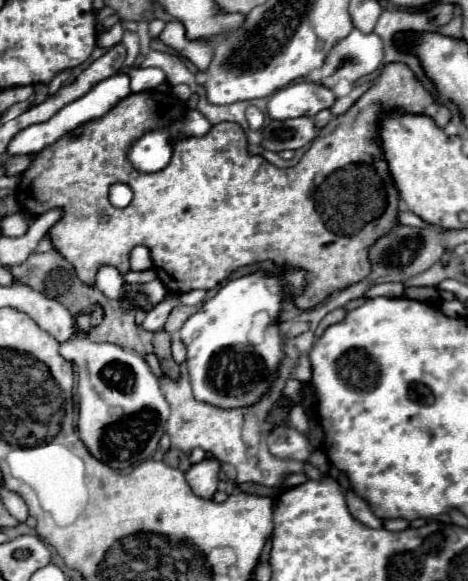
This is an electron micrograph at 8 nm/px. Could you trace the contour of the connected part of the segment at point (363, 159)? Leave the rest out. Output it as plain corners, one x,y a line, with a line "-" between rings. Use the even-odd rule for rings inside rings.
386,64
378,76
378,80
368,88
368,92
342,116
336,116
328,122
312,146
306,150
302,160
290,168
276,168
262,156
248,152
248,138
240,124
222,122
212,126
206,136
192,136
186,140
178,140
174,146
174,154
170,166
156,174
138,174
126,160
128,146
140,134
166,126
184,114
184,104
172,94
162,92
140,92
130,94
122,102
118,102
108,114
102,118
90,120
76,130
62,136
58,142
48,146
38,154
32,166
22,174
22,182
16,188
16,198
22,208
30,214
44,214
50,208
62,208
64,218
48,232
54,240
56,250
76,268
76,274
82,282
94,284
96,270
102,264
110,264
118,268
122,274
128,272
128,254
134,246
142,244
150,250
152,262
156,264
158,278
166,286
166,290
184,294
194,288
214,288
224,282
232,270
240,266
248,266
262,260
272,260
274,264
292,264
296,268
306,270
306,290
302,298
294,298
294,304
300,310
310,310
318,306
326,296
336,290
342,290
354,282
366,278
370,270
368,252
374,242
390,230
394,230
400,222
394,218
394,188
390,186
390,170
384,158
384,150
378,136
378,122
390,110
400,110
404,114
424,114
430,116
440,128
444,128
450,120
450,110
442,104
436,104
434,98
424,90
420,82
414,80
414,74
404,64
-
348,164
362,164
366,170
374,170
374,178
382,182
382,194
386,194
386,206
374,214
374,218
366,218
366,222
354,222
354,226
342,226
338,230
338,222
326,224
324,214
318,212
316,194
320,194
320,186
326,178
346,168
-
114,182
124,182
132,186
134,198
126,208
114,208
108,202
108,190

